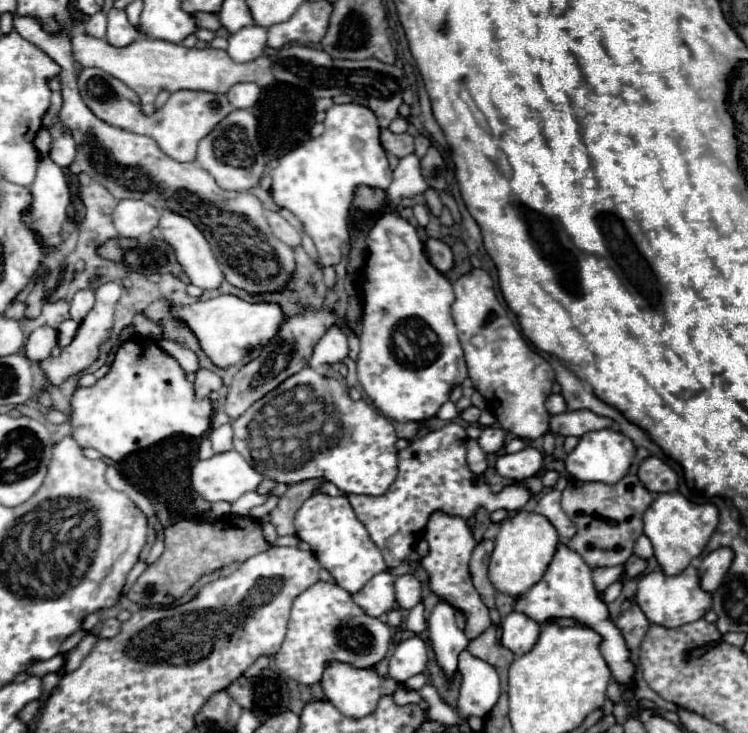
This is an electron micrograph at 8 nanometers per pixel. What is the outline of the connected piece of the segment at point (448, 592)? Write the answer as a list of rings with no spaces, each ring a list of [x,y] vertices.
[[[437,510],[429,516],[423,538],[429,544],[429,552],[421,558],[421,566],[429,574],[431,590],[435,594],[439,594],[441,598],[445,598],[453,608],[457,608],[465,614],[465,618],[467,618],[465,634],[469,640],[477,638],[487,626],[491,626],[491,620],[489,620],[489,608],[481,602],[481,596],[473,588],[471,576],[469,576],[469,558],[475,550],[475,538],[473,538],[473,532],[471,532],[467,520],[461,516],[451,516],[451,514]]]

